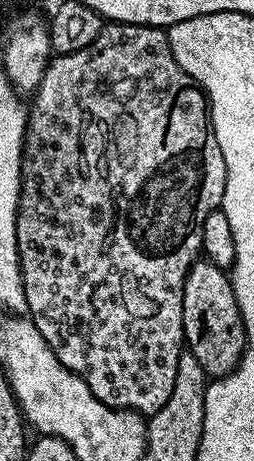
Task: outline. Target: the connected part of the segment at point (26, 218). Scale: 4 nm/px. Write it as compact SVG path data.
M105 22L104 28L86 45L86 49L78 49L74 53L65 55L53 54L48 60L48 67L42 73L42 81L36 86L31 96L32 107L27 112L28 125L24 129L24 158L20 161L20 200L16 210L16 244L18 245L18 257L20 258L20 272L22 273L22 285L26 293L26 311L32 323L46 337L46 345L62 361L66 369L73 371L86 385L90 385L90 393L98 397L108 407L114 407L118 411L139 411L145 417L151 417L162 405L166 405L166 397L170 397L170 389L174 389L174 373L178 373L178 357L185 350L184 322L182 321L182 293L188 271L193 263L197 262L202 255L202 225L206 225L206 217L211 211L217 210L223 204L224 190L226 189L226 161L222 161L222 149L218 149L218 137L212 128L212 116L208 106L208 97L204 94L203 87L195 83L174 61L174 53L170 49L168 32L163 27L147 27L137 23L113 23Z

